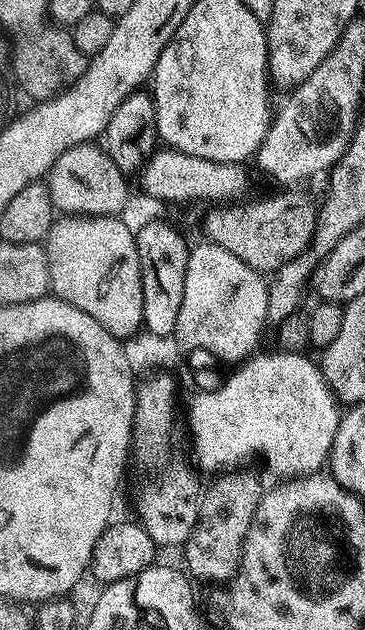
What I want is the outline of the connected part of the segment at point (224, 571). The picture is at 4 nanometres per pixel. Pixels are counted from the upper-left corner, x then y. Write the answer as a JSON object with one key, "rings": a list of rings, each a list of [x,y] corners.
{"rings":[[[241,471],[222,472],[218,476],[221,478],[201,494],[197,522],[183,546],[186,565],[184,568],[188,576],[198,582],[228,582],[241,565],[243,543],[247,539],[251,519],[261,502],[263,488],[261,489],[261,481],[255,474],[237,472]]]}

